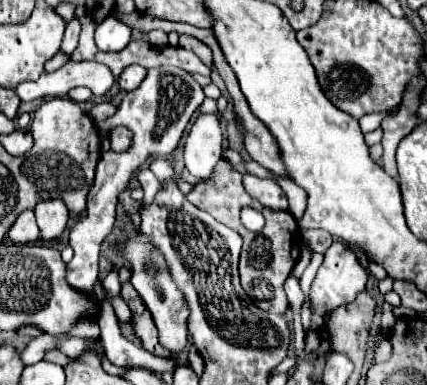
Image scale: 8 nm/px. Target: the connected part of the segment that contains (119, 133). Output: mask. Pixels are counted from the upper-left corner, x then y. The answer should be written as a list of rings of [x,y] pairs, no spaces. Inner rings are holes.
[[[117,126],[111,130],[113,136],[111,136],[111,150],[115,152],[125,152],[129,146],[131,146],[131,140],[133,140],[133,134],[123,128],[123,126]]]

